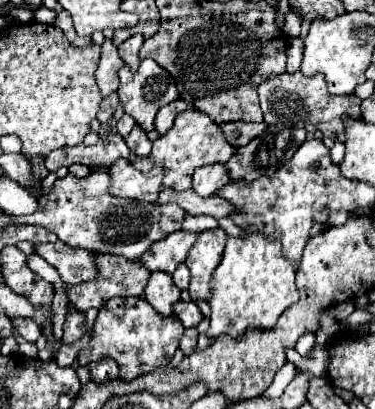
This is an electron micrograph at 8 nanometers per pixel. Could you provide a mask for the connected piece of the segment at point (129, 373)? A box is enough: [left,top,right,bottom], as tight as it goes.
[77,297,185,379]

